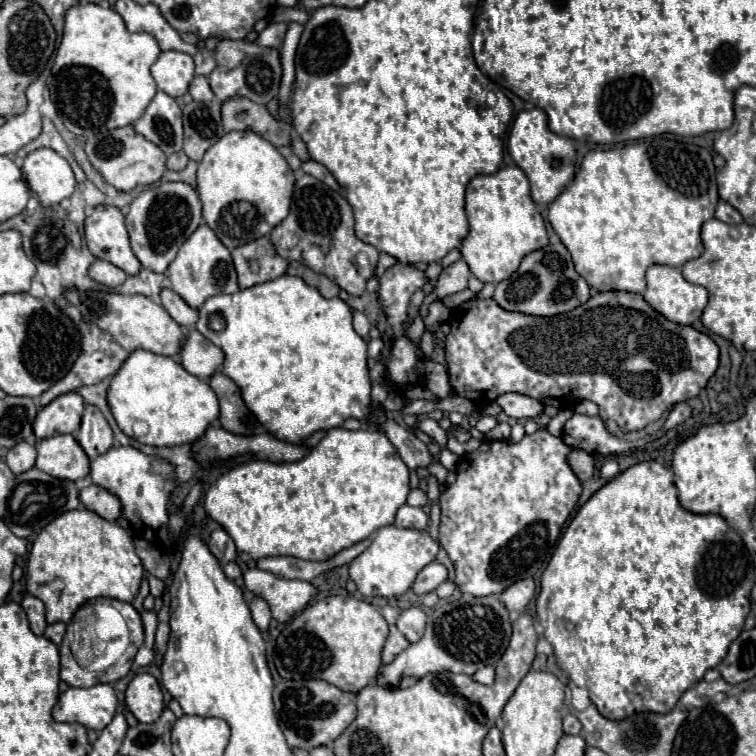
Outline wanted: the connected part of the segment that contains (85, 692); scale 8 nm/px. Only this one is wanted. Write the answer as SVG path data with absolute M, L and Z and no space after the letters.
M111 684L69 688L53 708L57 722L79 722L91 730L103 730L117 712L117 696Z

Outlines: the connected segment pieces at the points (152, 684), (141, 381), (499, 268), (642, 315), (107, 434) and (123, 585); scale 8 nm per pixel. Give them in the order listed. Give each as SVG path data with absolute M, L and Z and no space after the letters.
M149 672L137 674L127 684L125 702L139 722L155 722L165 708L161 686Z
M147 350L131 352L113 376L107 400L119 428L127 436L143 436L143 444L151 446L191 444L219 418L219 400L205 380L189 374L177 360Z
M503 166L491 176L475 176L467 186L465 210L471 228L461 254L481 282L497 284L507 280L527 254L549 244L545 220L529 194L529 180L517 166Z
M599 292L595 296L591 296L585 304L581 304L579 308L559 314L559 316L551 316L551 318L539 318L539 316L527 316L521 312L507 312L503 308L499 308L499 304L495 304L493 298L471 298L467 302L463 302L449 318L449 326L451 332L445 338L445 360L447 360L447 372L449 372L449 384L453 388L453 392L457 396L463 396L467 400L471 400L475 406L483 406L487 402L495 402L497 396L507 394L507 392L519 392L525 396L531 396L547 406L557 406L557 410L561 408L573 408L575 400L591 400L599 406L599 410L605 410L609 414L609 418L613 418L619 428L623 432L631 432L631 430L643 430L647 424L659 420L667 410L671 410L677 402L695 398L707 384L707 380L715 374L717 364L719 364L719 348L717 344L703 332L697 332L693 326L681 326L675 324L667 318L663 318L659 312L655 312L641 294L631 294L631 292Z
M87 404L85 414L81 420L81 426L77 432L73 432L75 440L83 446L89 460L95 460L103 452L107 452L113 444L113 430L107 424L105 416L99 412L99 408Z
M71 510L49 522L35 538L29 560L27 560L27 592L45 604L45 618L53 622L69 622L75 610L93 598L115 598L123 602L133 602L143 578L143 564L135 554L131 536L115 522L103 520L91 510Z

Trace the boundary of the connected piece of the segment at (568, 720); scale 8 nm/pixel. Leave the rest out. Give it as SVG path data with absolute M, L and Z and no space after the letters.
M567 714L563 718L563 732L565 734L579 734L581 732L581 722L573 714Z

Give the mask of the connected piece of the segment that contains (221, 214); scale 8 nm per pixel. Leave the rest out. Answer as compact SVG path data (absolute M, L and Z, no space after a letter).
M229 132L203 156L197 168L197 194L203 204L205 224L229 248L267 236L285 220L291 206L295 176L279 150L259 134Z

